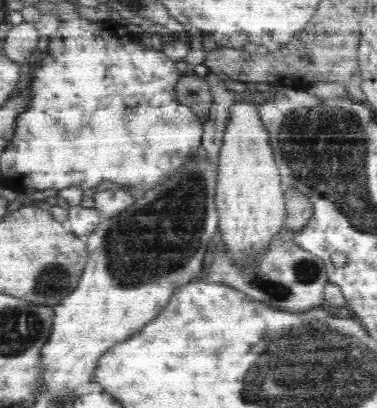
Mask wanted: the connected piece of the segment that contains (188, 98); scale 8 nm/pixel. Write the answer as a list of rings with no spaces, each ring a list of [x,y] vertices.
[[[188,71],[176,82],[175,97],[180,104],[190,108],[204,124],[207,121],[213,97],[210,84],[204,77]]]

